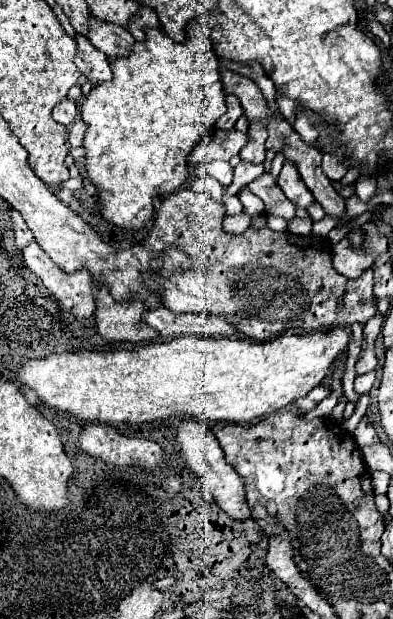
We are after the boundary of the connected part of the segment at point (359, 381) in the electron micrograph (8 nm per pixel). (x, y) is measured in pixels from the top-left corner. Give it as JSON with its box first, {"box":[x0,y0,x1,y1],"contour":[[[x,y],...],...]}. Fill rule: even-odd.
{"box":[354,372,376,394],"contour":[[[370,372],[366,376],[356,376],[356,382],[354,382],[354,390],[358,394],[370,394],[372,386],[374,386],[374,380],[376,380],[376,372]]]}

